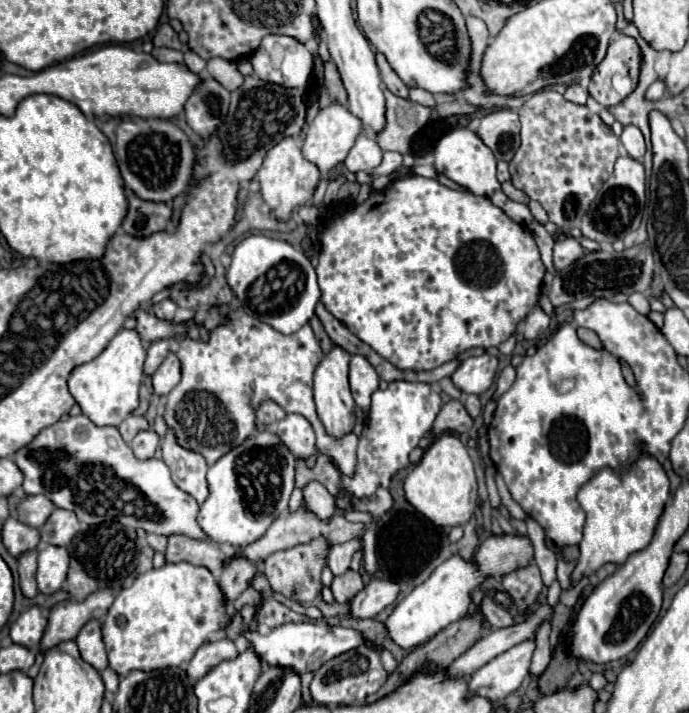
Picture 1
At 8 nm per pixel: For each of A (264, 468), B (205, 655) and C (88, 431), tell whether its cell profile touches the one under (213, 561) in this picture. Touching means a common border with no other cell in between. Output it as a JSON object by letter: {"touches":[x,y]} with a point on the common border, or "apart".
{"A":{"touches":[216,543]},"B":"apart","C":{"touches":[189,536]}}

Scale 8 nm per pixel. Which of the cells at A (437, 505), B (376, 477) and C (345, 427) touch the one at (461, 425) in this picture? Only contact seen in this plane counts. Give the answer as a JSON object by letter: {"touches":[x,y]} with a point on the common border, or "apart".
{"A":{"touches":[448,432]},"B":{"touches":[436,416]},"C":"apart"}

